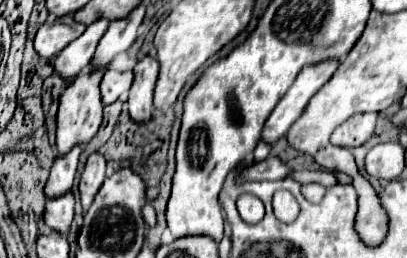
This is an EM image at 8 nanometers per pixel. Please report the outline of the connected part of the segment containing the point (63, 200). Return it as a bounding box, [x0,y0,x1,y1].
[44,192,74,234]

